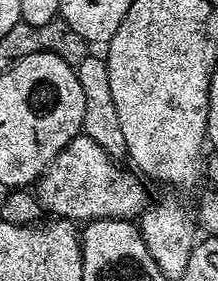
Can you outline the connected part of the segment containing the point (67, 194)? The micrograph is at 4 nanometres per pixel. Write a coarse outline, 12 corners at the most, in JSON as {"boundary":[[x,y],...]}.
{"boundary":[[80,132],[39,177],[48,215],[138,219],[144,179]]}

